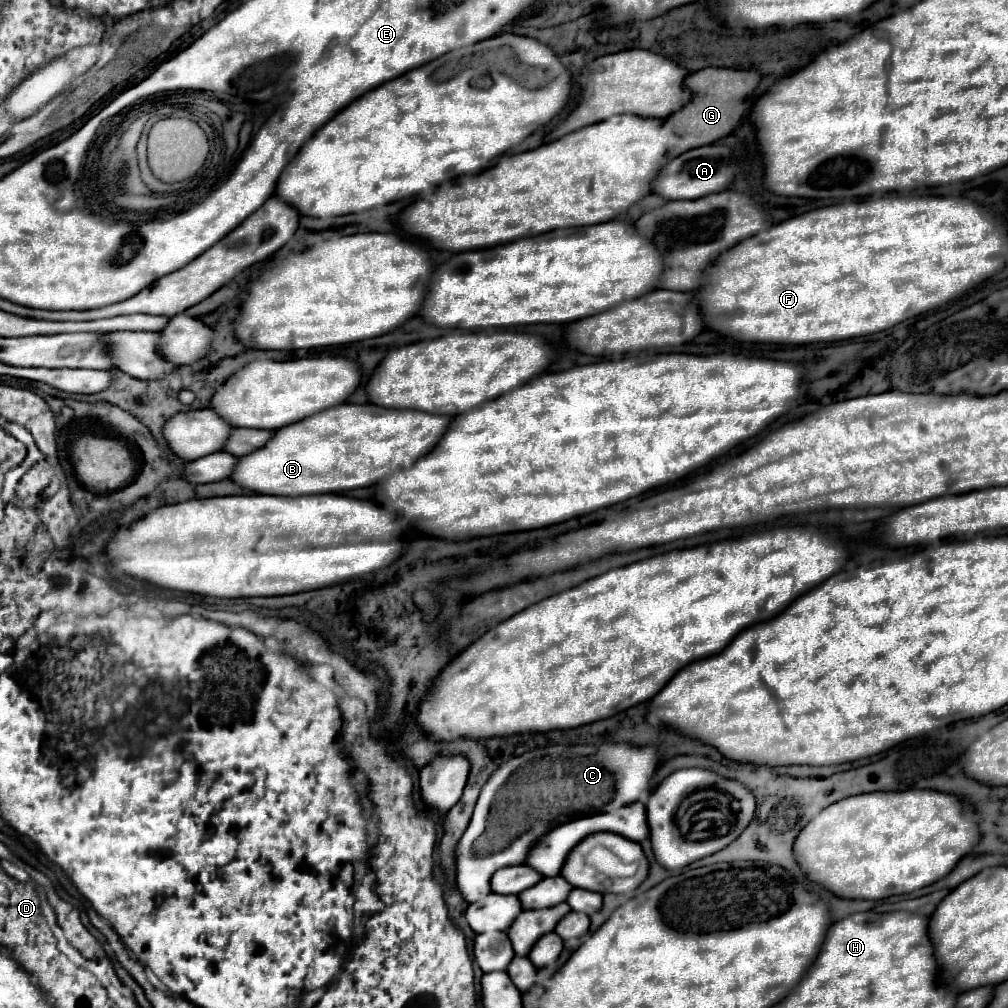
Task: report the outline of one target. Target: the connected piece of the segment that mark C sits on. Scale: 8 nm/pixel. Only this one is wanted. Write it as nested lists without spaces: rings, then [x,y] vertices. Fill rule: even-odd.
[[[630,744],[548,746],[530,750],[526,752],[526,756],[502,764],[484,784],[470,826],[456,844],[456,886],[462,898],[466,902],[476,902],[478,898],[490,894],[492,874],[498,868],[522,864],[530,846],[552,828],[582,816],[614,812],[626,804],[640,800],[640,794],[650,790],[656,768],[658,752],[654,748],[634,748]],[[492,790],[498,790],[494,794],[494,800]],[[474,850],[500,852],[476,856]]]

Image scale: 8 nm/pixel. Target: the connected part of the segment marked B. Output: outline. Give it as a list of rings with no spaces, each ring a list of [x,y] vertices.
[[[374,404],[334,406],[334,410],[322,410],[322,414],[306,418],[306,422],[294,422],[294,426],[282,426],[282,430],[276,430],[274,438],[270,438],[262,450],[254,450],[254,454],[238,458],[238,470],[234,470],[230,480],[250,492],[272,496],[342,494],[354,488],[366,488],[382,480],[386,474],[414,464],[420,456],[430,452],[446,432],[448,422],[448,416],[418,410],[392,410]]]

